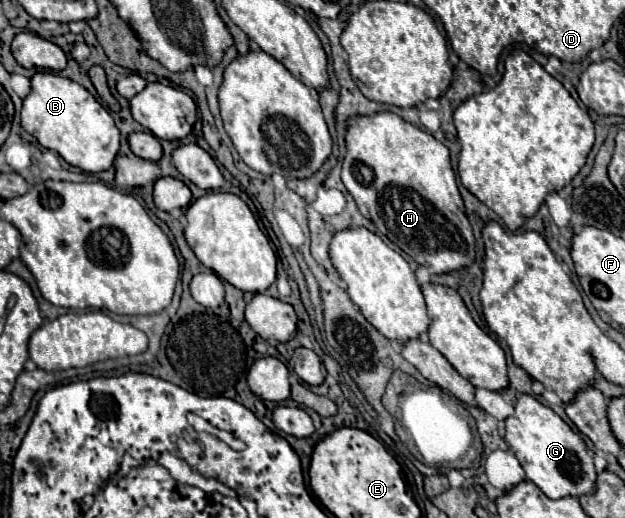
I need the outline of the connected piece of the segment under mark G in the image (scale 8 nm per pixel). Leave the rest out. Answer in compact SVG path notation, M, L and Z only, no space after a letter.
M521 394L517 398L515 414L505 420L503 438L509 450L517 456L527 480L537 484L545 496L557 500L563 496L583 496L595 492L597 474L593 466L593 452L567 422L531 394Z

